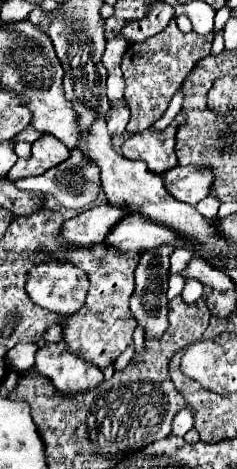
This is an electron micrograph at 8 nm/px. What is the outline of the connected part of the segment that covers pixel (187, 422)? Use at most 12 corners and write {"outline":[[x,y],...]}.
{"outline":[[190,407],[180,411],[172,423],[172,435],[184,437],[194,419]]}

